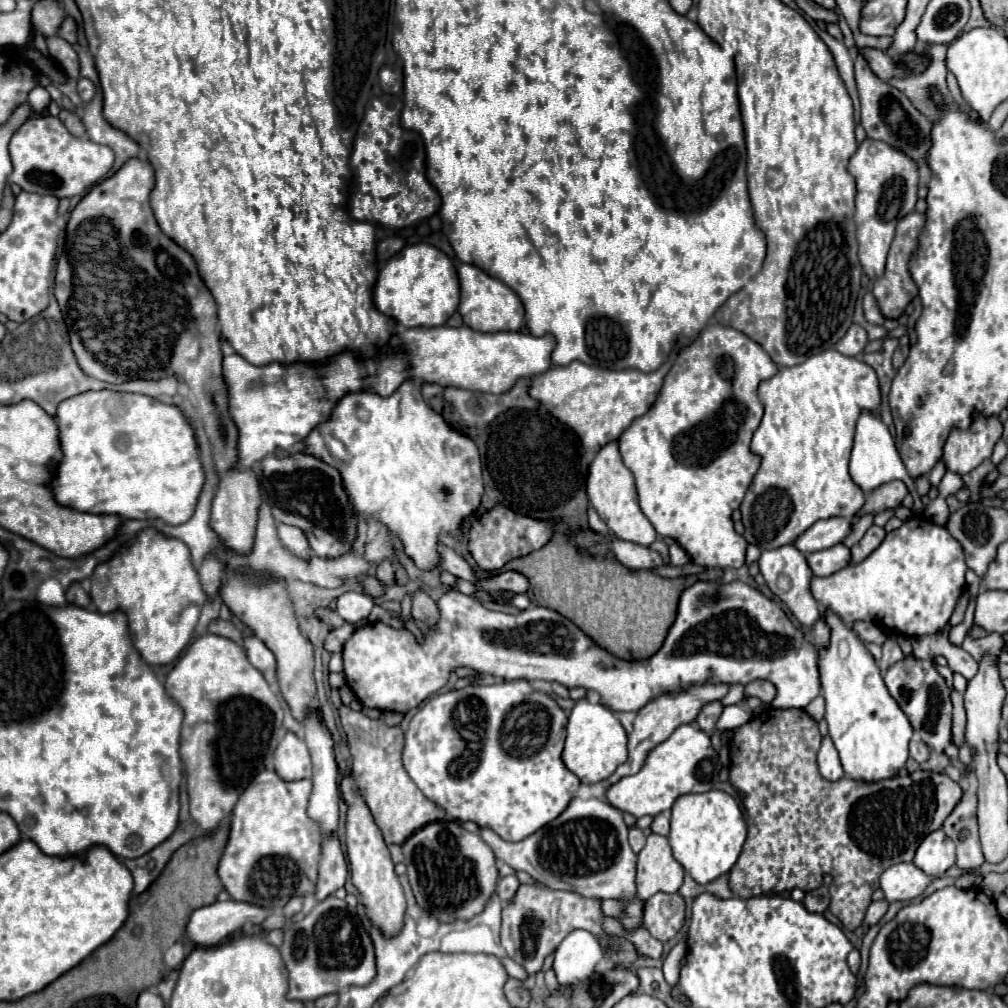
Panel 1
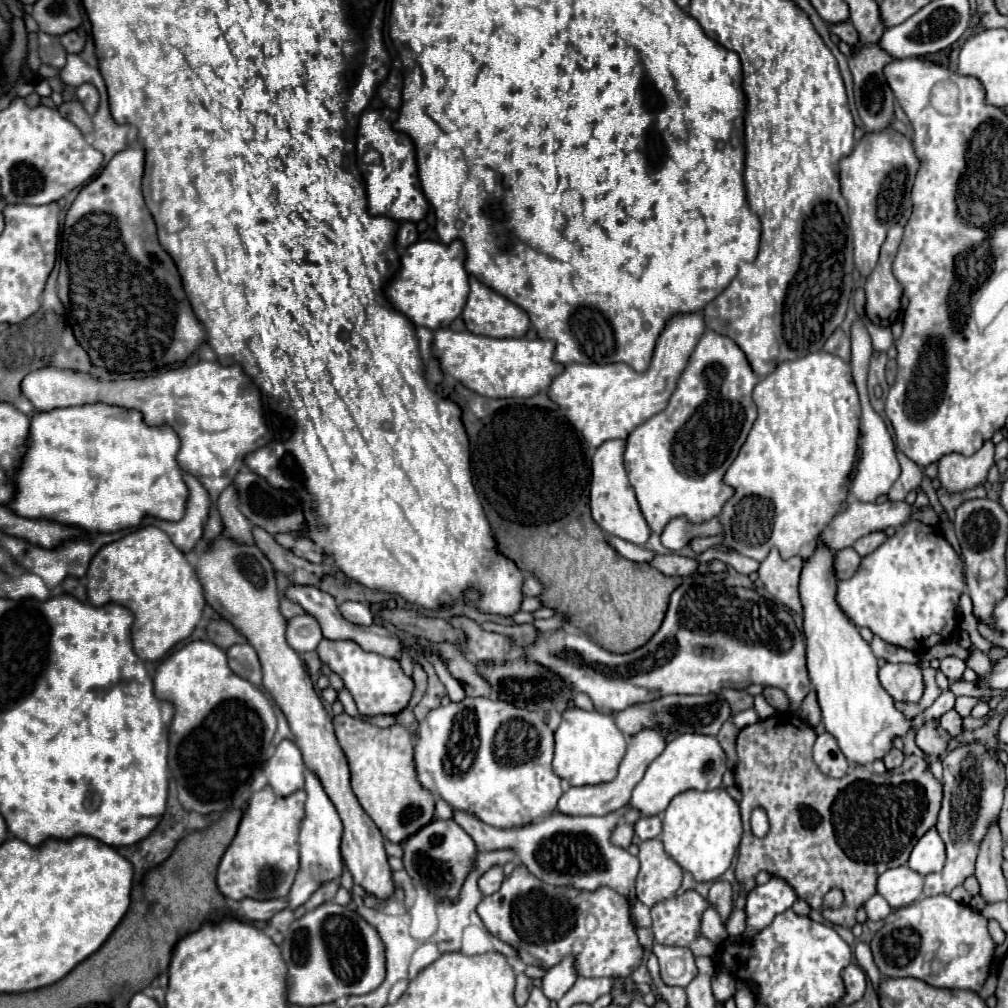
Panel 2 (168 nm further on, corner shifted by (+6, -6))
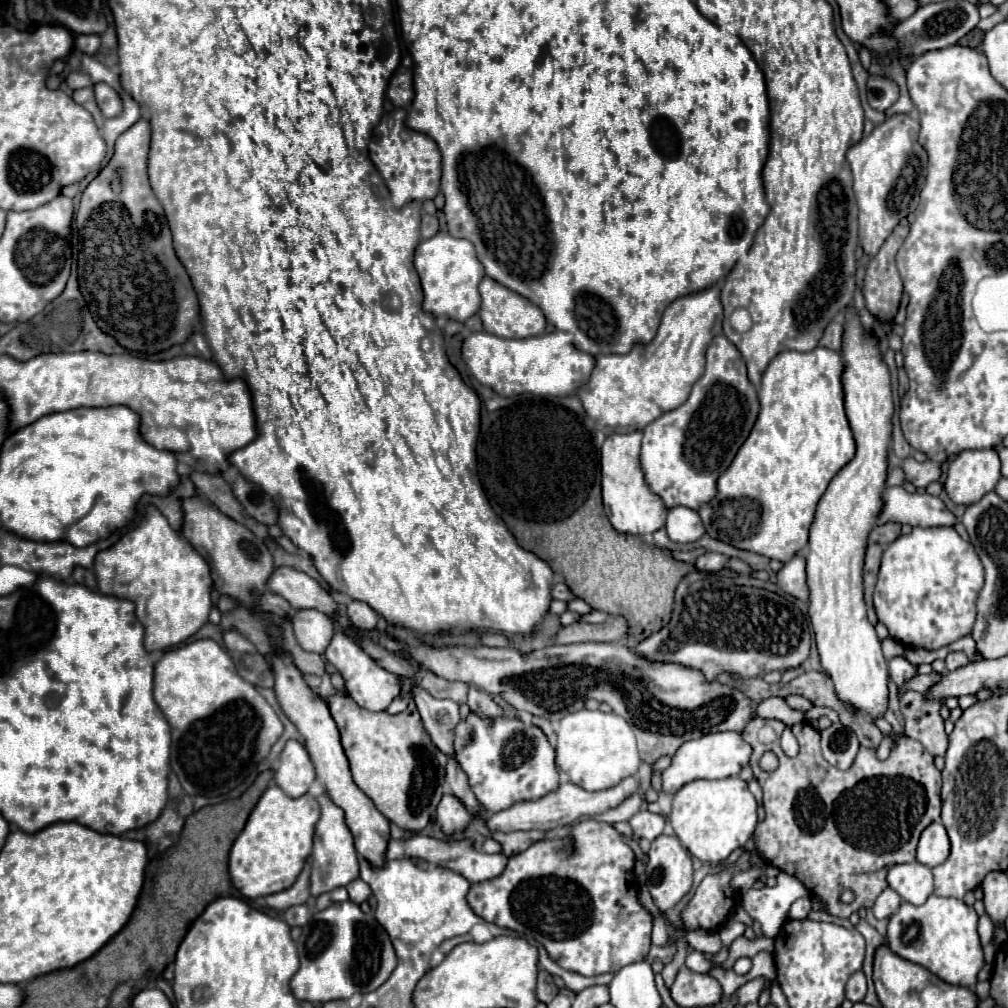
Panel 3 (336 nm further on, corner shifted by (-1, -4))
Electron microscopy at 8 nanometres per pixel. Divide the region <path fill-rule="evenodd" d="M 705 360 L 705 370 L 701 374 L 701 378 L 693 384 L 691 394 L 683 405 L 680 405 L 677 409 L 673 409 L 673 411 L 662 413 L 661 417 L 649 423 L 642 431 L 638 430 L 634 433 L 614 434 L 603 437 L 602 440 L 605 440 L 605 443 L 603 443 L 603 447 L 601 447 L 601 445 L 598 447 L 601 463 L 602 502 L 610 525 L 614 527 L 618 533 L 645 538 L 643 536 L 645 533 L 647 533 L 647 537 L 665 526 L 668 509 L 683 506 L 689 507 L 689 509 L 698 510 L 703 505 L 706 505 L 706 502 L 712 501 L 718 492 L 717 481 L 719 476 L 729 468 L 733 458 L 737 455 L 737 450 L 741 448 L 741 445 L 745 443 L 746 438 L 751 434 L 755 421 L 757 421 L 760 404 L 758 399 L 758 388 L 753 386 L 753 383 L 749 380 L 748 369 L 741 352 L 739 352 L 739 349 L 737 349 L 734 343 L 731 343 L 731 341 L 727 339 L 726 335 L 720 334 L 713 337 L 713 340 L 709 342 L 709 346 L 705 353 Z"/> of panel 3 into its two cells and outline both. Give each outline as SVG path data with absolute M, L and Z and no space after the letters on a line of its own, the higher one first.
M726 335L713 337L706 349L705 360L705 370L701 378L693 384L687 401L673 411L662 413L661 417L642 429L640 467L645 484L660 497L667 510L680 506L698 510L716 497L719 476L729 468L737 450L751 434L760 411L758 388L749 380L741 352Z
M642 431L614 434L603 437L603 447L599 445L601 463L602 502L610 525L618 533L645 538L665 526L668 510L658 495L645 484L640 467Z

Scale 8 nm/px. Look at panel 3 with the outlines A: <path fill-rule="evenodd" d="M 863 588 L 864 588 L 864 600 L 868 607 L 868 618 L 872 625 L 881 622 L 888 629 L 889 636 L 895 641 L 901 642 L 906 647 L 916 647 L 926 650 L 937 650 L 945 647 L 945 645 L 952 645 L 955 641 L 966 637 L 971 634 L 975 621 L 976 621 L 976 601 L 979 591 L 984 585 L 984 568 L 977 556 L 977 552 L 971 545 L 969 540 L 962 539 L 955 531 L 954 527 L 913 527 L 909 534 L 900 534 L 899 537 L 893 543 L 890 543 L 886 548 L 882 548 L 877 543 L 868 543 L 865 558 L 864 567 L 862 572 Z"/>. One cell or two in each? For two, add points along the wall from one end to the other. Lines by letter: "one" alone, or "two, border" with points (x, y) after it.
A: two, border (884, 548), (881, 551), (879, 567), (871, 595), (873, 612), (878, 621)

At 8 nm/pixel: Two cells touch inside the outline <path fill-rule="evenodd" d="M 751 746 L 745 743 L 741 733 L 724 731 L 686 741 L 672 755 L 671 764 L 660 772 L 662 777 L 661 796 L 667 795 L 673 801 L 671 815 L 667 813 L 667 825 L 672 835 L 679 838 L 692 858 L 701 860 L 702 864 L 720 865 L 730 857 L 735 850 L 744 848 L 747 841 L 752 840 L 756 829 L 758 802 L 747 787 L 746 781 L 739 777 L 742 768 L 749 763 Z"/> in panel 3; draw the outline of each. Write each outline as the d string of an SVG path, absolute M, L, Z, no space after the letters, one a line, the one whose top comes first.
M736 731L709 733L692 741L686 741L672 755L669 767L660 772L662 784L659 794L667 795L667 798L670 798L690 781L697 779L719 780L739 776L742 768L748 765L751 753L751 746L745 743L741 733Z
M739 776L719 780L697 779L683 785L670 797L670 801L673 801L673 811L671 815L667 813L667 825L669 829L673 827L673 831L670 830L672 835L679 838L692 858L701 860L702 864L724 864L735 850L744 848L745 843L752 840L758 823L758 802L755 801L747 785L746 781Z

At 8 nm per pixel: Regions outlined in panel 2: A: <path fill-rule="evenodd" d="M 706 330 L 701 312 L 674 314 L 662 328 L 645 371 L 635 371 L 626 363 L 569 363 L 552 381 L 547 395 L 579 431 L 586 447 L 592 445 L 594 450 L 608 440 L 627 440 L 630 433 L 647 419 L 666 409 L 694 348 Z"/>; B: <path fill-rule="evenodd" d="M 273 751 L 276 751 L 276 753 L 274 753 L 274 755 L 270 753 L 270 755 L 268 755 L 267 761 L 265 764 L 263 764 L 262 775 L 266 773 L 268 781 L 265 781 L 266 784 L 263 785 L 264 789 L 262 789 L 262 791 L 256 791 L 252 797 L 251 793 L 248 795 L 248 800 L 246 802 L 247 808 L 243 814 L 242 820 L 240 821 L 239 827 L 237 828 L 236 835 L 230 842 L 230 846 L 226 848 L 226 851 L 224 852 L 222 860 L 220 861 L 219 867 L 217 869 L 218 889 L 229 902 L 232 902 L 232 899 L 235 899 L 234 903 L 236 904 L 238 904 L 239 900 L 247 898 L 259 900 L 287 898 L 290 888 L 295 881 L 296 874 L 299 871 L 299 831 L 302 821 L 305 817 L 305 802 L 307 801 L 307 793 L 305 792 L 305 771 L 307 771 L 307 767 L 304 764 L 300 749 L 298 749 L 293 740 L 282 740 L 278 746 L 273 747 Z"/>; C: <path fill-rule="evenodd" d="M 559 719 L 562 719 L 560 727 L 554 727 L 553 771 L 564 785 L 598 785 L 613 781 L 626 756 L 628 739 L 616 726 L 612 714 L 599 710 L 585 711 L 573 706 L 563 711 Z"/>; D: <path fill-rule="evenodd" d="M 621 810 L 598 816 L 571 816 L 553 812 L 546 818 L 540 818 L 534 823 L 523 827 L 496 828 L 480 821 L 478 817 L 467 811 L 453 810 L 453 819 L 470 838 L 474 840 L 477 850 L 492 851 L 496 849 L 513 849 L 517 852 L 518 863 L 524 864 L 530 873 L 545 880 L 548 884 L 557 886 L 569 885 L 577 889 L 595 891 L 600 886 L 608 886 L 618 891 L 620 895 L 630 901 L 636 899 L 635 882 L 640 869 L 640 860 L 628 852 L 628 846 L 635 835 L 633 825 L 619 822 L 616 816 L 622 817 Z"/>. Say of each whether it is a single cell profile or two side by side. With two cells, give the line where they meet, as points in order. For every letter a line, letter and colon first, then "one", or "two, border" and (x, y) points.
A: one
B: two, border (265, 784), (274, 793), (281, 796), (285, 796), (298, 789), (304, 790)
C: one
D: two, border (619, 822), (610, 832), (609, 840), (615, 846), (626, 850)

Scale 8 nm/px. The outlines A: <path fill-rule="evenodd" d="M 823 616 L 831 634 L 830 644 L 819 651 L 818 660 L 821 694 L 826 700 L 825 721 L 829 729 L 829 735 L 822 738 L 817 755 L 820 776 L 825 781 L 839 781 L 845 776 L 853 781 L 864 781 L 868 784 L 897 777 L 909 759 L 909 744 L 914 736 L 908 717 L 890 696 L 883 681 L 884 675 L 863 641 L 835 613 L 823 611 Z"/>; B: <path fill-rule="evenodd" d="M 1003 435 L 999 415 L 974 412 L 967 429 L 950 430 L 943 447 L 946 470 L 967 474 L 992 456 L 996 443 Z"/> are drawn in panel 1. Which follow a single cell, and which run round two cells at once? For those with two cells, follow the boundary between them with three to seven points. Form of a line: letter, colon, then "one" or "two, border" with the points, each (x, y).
A: two, border (829, 735), (838, 755), (844, 775)
B: one

